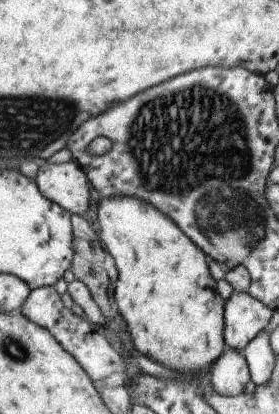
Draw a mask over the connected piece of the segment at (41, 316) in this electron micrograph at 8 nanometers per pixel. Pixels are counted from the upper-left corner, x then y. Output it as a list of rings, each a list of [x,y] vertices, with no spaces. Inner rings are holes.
[[[43,286],[31,291],[19,312],[34,324],[50,329],[48,327],[48,305],[63,307],[61,299],[53,287]]]

